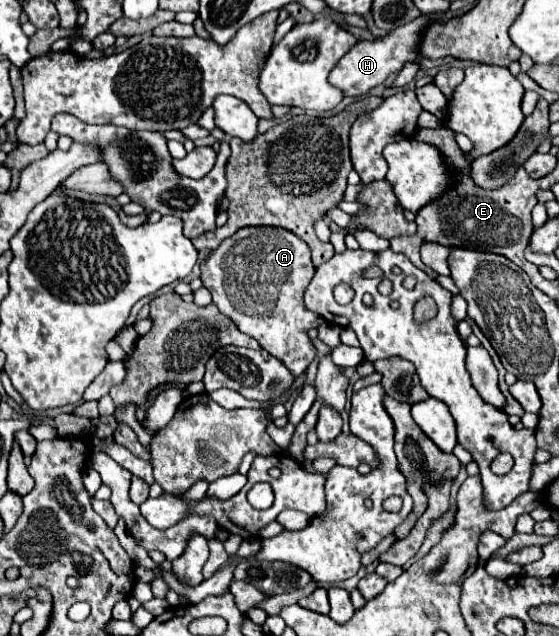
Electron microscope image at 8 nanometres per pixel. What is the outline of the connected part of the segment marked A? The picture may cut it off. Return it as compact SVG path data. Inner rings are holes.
M273 226L241 228L241 232L229 236L217 250L213 250L205 258L205 262L201 262L201 280L203 286L213 294L213 304L227 318L231 318L243 334L253 336L263 350L285 362L285 366L291 370L293 376L301 376L317 356L317 350L307 332L323 324L323 318L317 316L315 312L305 310L303 306L303 292L311 282L313 272L315 268L311 262L309 246L299 236L293 236L293 232Z

